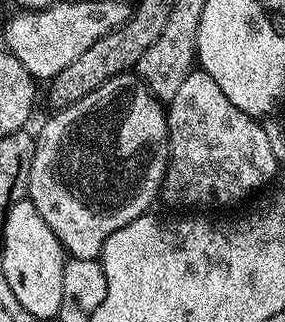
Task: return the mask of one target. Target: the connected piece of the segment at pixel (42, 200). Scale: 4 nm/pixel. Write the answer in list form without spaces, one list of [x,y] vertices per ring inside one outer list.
[[[124,73],[114,75],[105,85],[81,97],[81,101],[56,110],[54,114],[37,131],[27,193],[70,258],[99,259],[105,241],[113,237],[117,229],[129,225],[129,221],[148,214],[152,210],[151,202],[160,198],[169,158],[167,112],[138,74]]]

